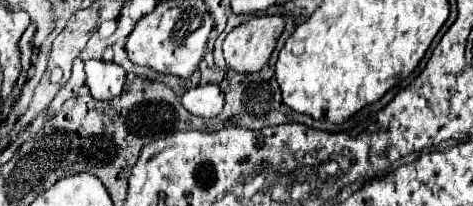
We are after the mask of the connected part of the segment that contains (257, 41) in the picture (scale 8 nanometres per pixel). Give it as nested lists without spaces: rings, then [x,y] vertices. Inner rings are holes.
[[[253,17],[231,29],[223,41],[223,57],[237,73],[259,73],[285,29],[281,17]]]

